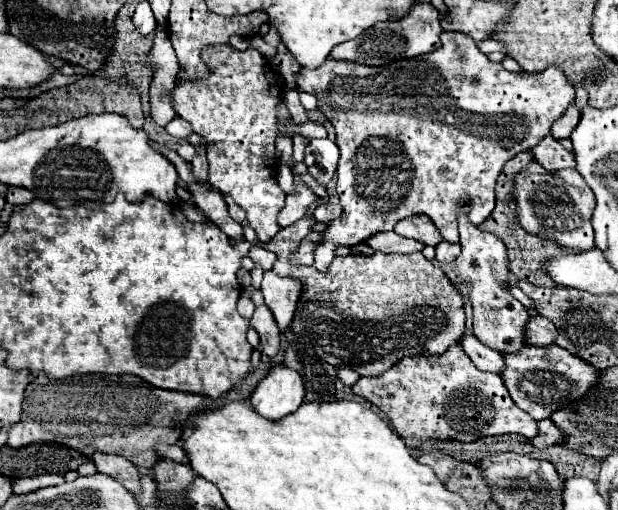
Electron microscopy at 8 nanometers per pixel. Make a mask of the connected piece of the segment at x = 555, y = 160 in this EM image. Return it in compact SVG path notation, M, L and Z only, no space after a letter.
M547 135L537 147L531 149L535 161L543 165L547 171L559 171L563 167L575 167L575 155L567 151L555 137Z

